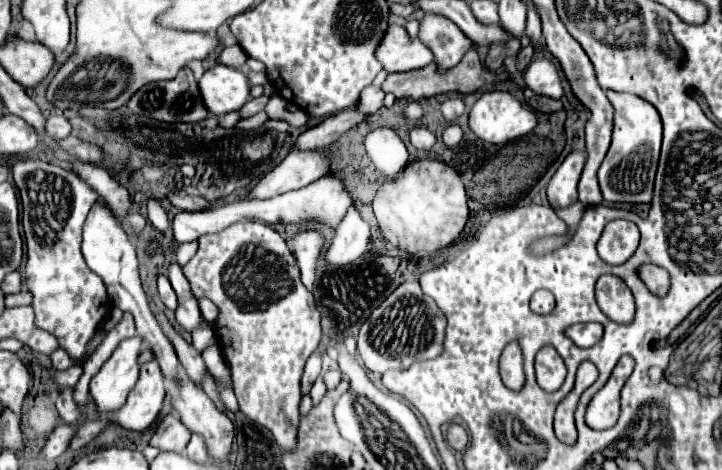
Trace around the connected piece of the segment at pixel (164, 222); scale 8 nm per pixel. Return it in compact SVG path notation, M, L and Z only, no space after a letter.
M154 199L148 200L147 215L153 226L160 232L164 232L170 225L166 211Z

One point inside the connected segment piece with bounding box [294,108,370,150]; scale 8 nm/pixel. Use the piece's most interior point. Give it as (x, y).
(327, 133)

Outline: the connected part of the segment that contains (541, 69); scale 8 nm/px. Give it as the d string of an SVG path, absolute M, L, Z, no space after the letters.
M544 56L532 60L532 64L528 66L528 70L524 74L524 80L526 80L526 86L532 88L536 94L544 94L544 96L552 96L552 98L564 96L558 68L552 64L552 60L548 60Z

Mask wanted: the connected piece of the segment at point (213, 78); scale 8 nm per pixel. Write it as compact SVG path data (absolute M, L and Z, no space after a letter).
M224 64L206 70L198 84L208 112L218 116L240 110L248 102L252 88L244 70Z

